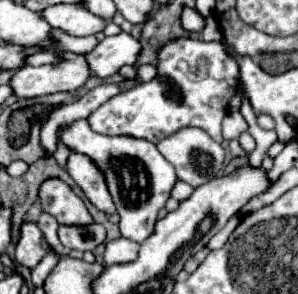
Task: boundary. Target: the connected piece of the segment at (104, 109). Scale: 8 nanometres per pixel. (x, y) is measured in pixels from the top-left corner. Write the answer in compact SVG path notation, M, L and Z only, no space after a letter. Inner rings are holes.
M175 38L167 42L157 56L159 76L131 90L119 92L95 110L87 120L89 126L107 136L135 136L153 144L175 134L185 126L203 128L215 142L223 142L221 120L229 110L231 98L237 94L239 66L227 52L225 44L195 38Z

